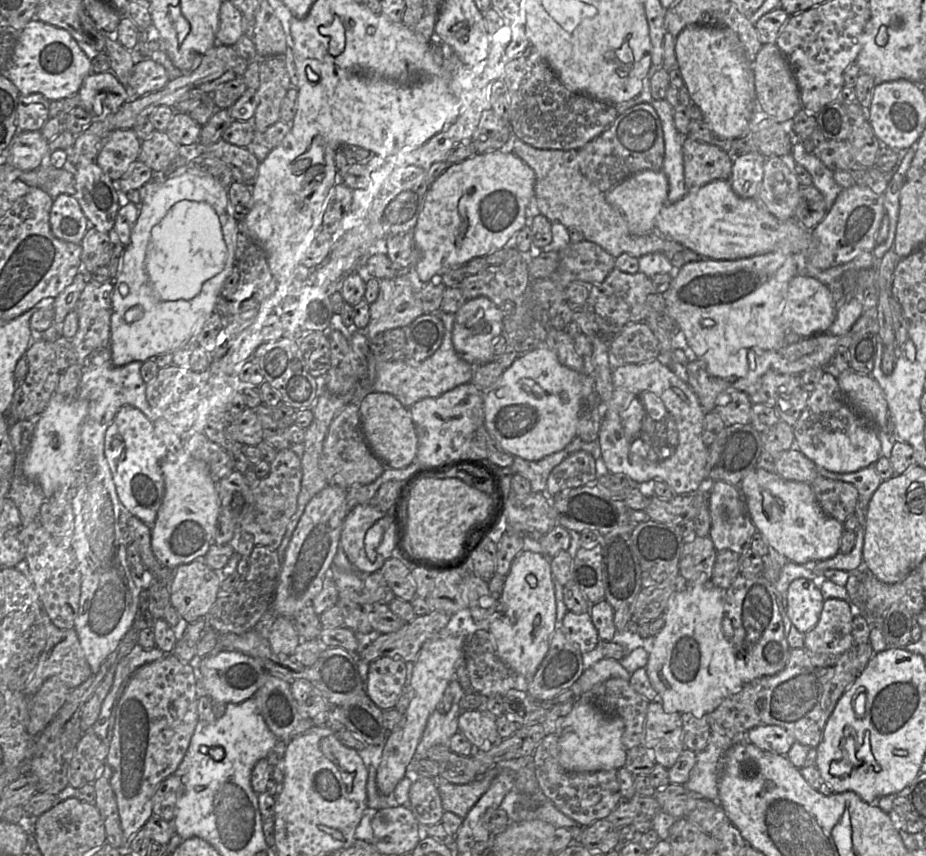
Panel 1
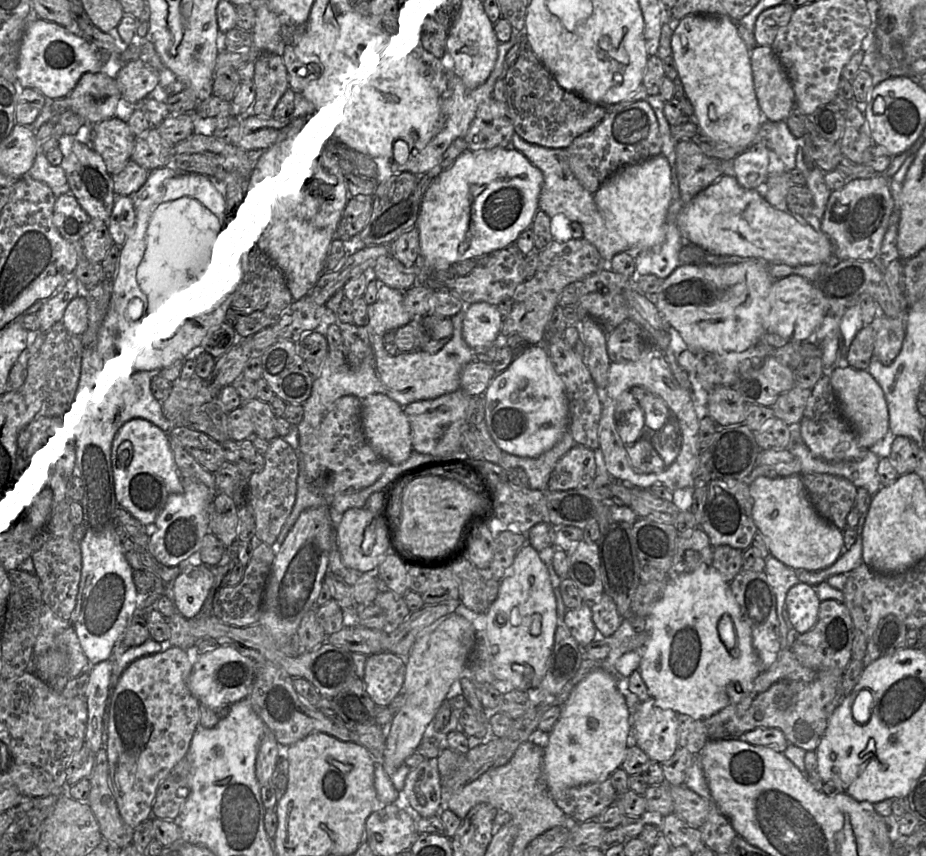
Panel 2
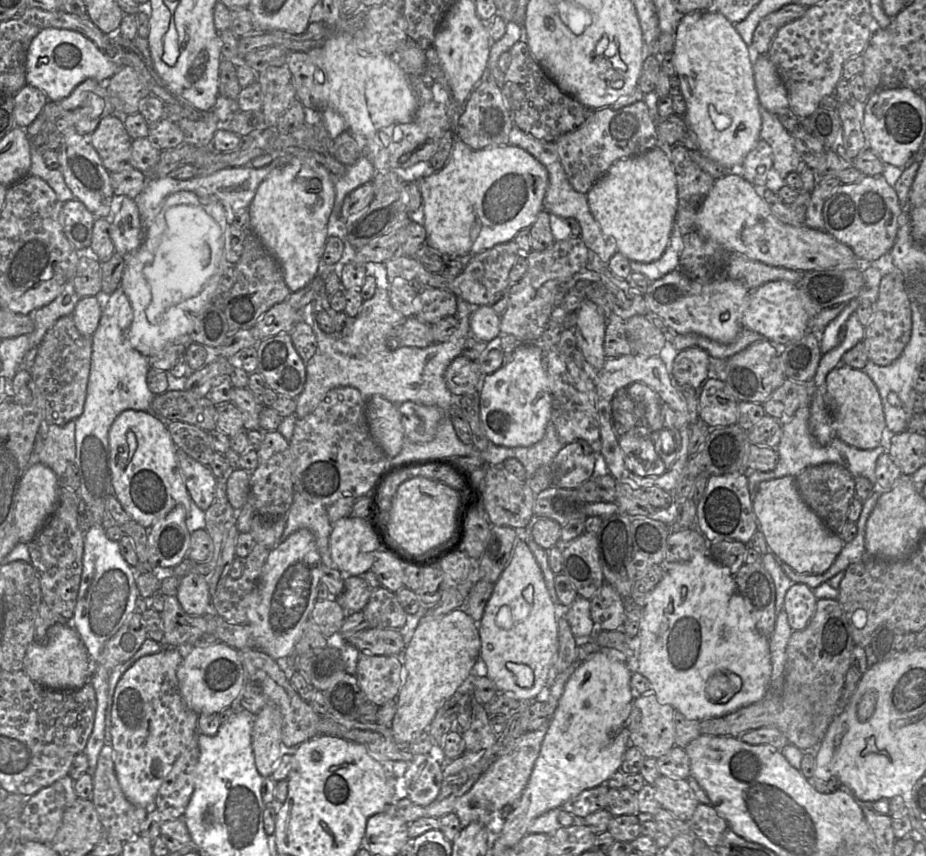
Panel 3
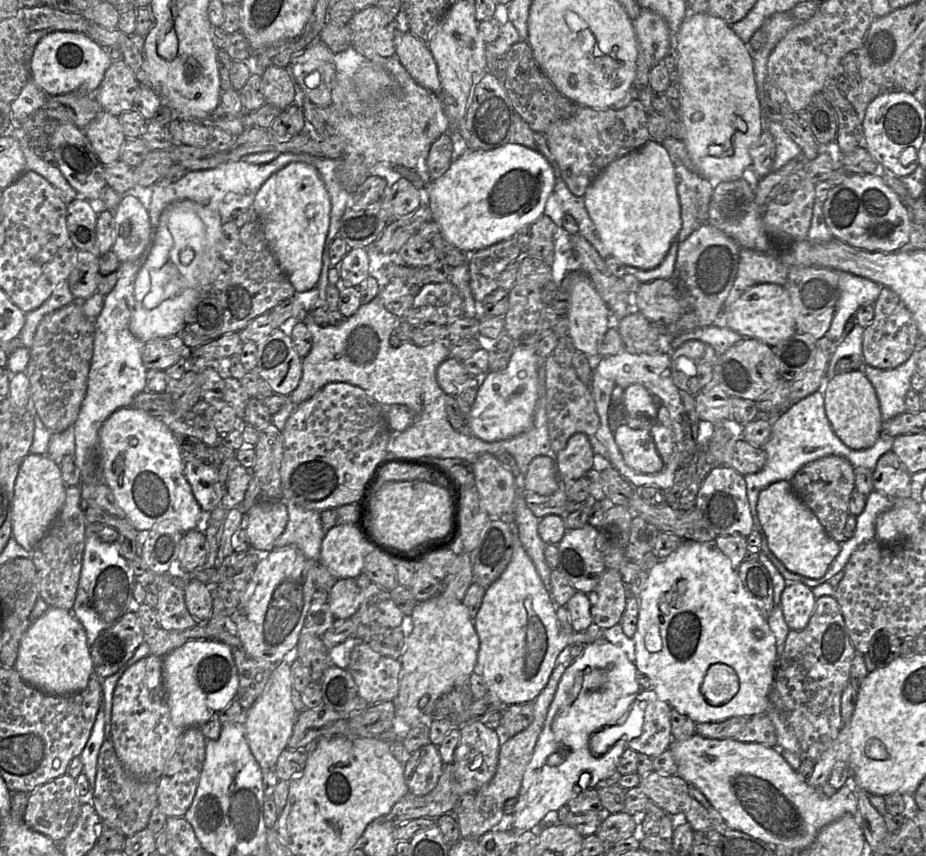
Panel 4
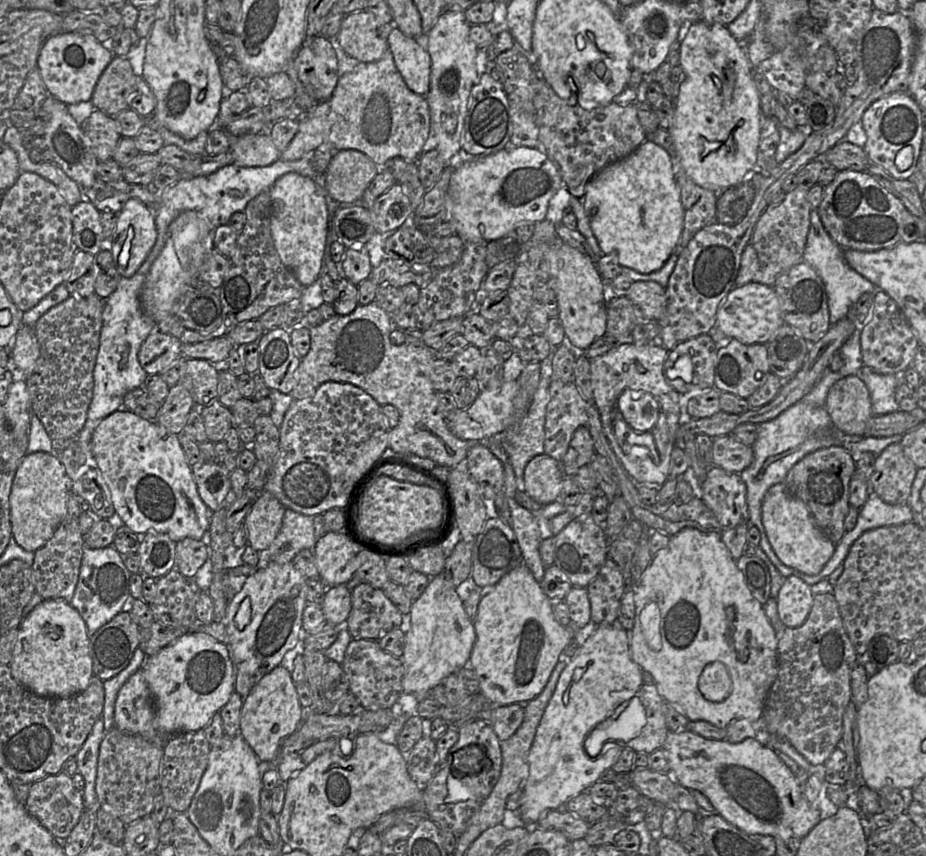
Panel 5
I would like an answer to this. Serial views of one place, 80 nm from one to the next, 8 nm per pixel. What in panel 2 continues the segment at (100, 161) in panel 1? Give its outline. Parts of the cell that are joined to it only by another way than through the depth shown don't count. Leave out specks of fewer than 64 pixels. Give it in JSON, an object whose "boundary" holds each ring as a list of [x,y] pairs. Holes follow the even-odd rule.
{"boundary":[[[123,114],[90,126],[90,145],[102,157],[110,175],[121,172],[131,160],[135,140]]]}

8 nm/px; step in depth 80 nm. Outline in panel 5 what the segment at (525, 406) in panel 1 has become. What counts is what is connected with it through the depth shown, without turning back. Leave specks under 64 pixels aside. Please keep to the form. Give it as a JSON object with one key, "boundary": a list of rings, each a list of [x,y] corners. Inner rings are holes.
{"boundary":[[[514,352],[504,362],[503,383],[496,388],[482,387],[479,395],[471,406],[457,411],[457,414],[448,422],[449,429],[458,438],[467,441],[485,442],[496,434],[506,430],[516,421],[516,412],[513,400],[518,393],[517,379],[520,376],[525,363],[519,355]]]}

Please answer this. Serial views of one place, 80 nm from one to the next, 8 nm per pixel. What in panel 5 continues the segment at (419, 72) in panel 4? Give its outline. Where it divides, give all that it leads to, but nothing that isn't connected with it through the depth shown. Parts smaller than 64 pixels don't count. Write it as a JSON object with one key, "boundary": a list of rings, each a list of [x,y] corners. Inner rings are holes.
{"boundary":[[[393,27],[388,36],[388,46],[407,86],[417,94],[427,95],[430,88],[431,58],[423,47],[423,37],[422,40],[415,40]]]}

